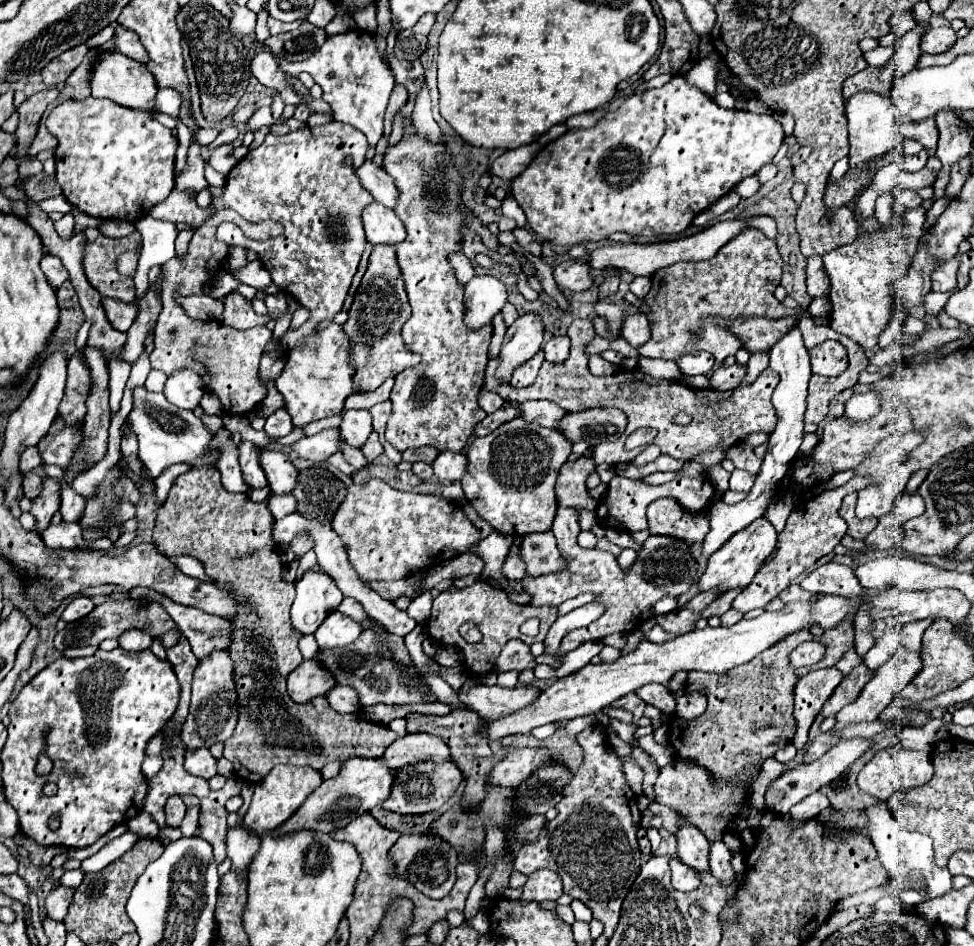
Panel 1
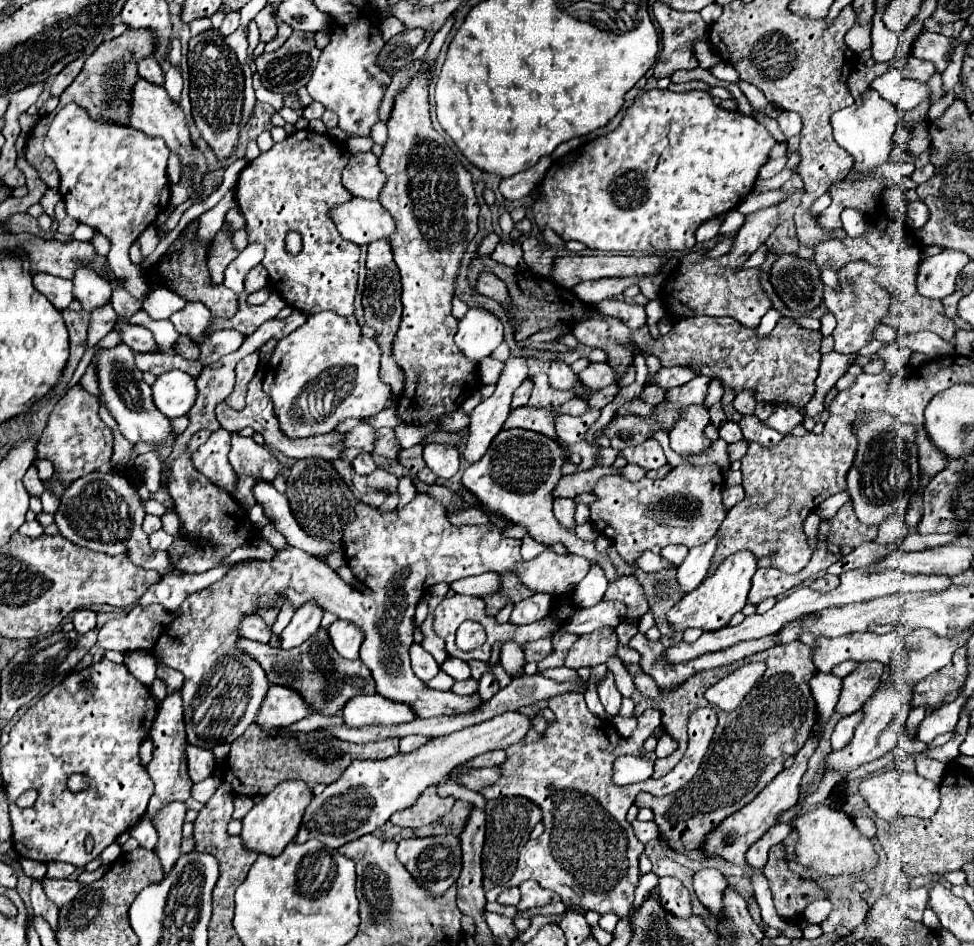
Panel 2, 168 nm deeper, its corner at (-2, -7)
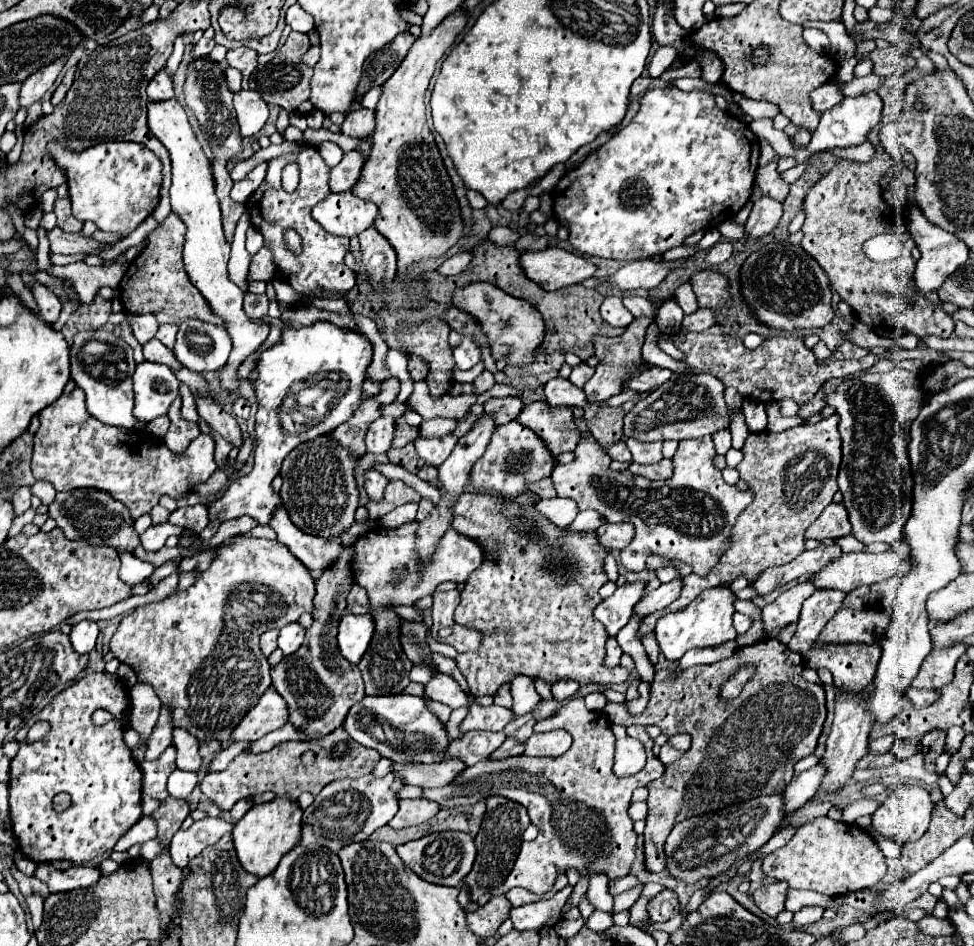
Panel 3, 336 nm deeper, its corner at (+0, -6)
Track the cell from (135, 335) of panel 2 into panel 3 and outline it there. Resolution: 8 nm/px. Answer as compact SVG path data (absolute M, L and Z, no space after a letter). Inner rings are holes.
M149 339L145 345L143 345L143 355L147 361L153 361L153 363L163 363L167 367L171 367L173 371L177 371L181 367L181 363L177 361L177 357L173 357L173 353L159 341L159 339Z

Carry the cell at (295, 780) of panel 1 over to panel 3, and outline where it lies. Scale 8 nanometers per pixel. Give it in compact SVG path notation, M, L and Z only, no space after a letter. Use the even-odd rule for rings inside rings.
M275 797L273 801L253 805L243 819L235 823L233 843L239 857L239 863L253 875L265 877L273 873L281 857L293 849L301 839L301 807L297 801L289 801L289 797Z

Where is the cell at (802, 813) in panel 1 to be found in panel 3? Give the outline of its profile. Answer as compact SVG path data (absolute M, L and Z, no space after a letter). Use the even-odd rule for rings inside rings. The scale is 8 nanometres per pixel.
M817 817L799 827L793 839L763 859L763 871L769 877L785 881L791 889L811 889L825 895L841 897L851 891L877 885L887 871L885 857L875 839L853 823Z

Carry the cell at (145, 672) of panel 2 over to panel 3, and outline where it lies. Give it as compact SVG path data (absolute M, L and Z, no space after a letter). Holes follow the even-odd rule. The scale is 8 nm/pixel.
M137 681L131 689L131 727L139 731L139 735L143 737L143 747L133 751L133 757L137 761L143 761L145 755L145 745L147 745L147 737L153 729L153 725L157 723L159 717L159 707L161 707L161 699L157 697L157 693L153 693L151 685L145 685L141 681Z

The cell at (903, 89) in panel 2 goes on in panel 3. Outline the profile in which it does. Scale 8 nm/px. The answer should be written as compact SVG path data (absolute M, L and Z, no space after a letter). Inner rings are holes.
M867 75L867 77L859 77L859 79L853 79L851 83L843 85L843 95L845 97L857 97L857 95L863 95L863 93L869 93L869 91L877 91L881 85L885 83L885 77L881 75Z

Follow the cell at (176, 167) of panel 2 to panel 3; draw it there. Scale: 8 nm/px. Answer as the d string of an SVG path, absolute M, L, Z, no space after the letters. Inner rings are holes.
M171 211L169 217L165 217L159 223L159 227L149 235L149 245L129 263L129 269L121 279L119 287L125 311L137 315L159 313L157 315L159 323L173 323L173 321L177 323L179 319L195 317L225 327L225 321L221 321L221 317L217 317L217 313L209 309L209 303L205 303L199 289L189 281L189 275L185 273L183 267L183 245L185 245L185 223L181 221L181 217L177 217L177 213ZM197 311L199 315L189 315Z

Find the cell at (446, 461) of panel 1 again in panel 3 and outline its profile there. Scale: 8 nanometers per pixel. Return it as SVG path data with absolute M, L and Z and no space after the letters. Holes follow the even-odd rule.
M447 435L447 437L441 437L441 439L421 439L421 437L417 437L415 449L417 449L419 457L425 459L427 465L439 467L451 455L455 443L457 443L455 435Z

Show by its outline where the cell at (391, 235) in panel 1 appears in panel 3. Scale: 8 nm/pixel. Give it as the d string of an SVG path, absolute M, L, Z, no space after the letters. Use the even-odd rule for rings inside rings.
M331 193L313 207L313 217L329 233L351 239L375 225L377 205L363 201L353 193Z

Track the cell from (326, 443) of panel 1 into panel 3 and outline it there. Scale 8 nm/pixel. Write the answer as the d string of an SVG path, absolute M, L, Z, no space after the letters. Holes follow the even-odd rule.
M379 417L377 421L373 421L367 429L365 435L365 443L367 443L367 451L369 453L385 453L391 447L391 439L393 439L393 429L395 429L395 419L389 417Z

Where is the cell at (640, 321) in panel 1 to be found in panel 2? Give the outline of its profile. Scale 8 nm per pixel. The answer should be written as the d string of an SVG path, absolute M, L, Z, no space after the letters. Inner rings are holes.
M603 300L597 304L597 310L605 316L613 316L627 324L631 330L645 326L645 308L637 304L627 304L623 300Z

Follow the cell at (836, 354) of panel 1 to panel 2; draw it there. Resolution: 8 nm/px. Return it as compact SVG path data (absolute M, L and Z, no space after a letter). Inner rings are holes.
M591 308L591 318L587 318L587 322L579 322L573 334L581 344L599 348L607 354L607 364L615 368L613 372L617 376L617 382L633 364L635 352L629 350L629 344L633 344L643 350L643 354L657 356L661 366L665 368L689 366L701 376L721 380L723 388L733 390L735 394L749 390L753 392L757 402L787 402L797 408L803 408L813 398L815 378L821 364L821 334L799 326L793 318L779 318L777 326L767 338L757 338L755 330L739 326L739 322L735 322L733 318L691 316L673 324L669 334L653 340L647 326L633 331L623 326L617 318L601 318L595 308Z

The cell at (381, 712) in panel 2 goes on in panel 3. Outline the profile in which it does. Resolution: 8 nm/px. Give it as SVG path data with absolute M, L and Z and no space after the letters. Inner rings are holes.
M407 693L399 695L365 695L363 701L349 709L343 729L361 745L377 749L383 757L393 759L395 763L439 763L445 759L445 747L449 743L443 723L425 707L423 697L413 697Z

